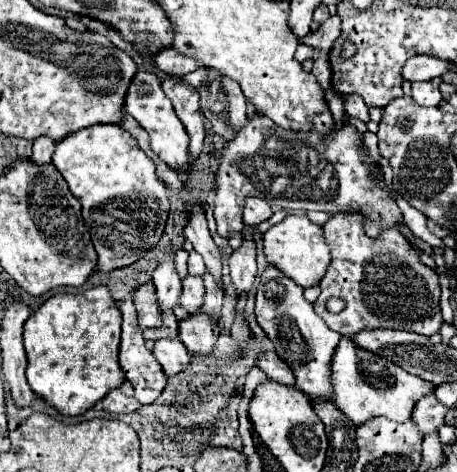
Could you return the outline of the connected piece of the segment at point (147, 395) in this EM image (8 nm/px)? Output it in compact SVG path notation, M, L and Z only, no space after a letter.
M126 294L126 298L120 304L124 322L122 322L122 342L120 342L120 368L126 374L126 380L134 386L134 398L140 404L152 404L160 392L166 386L166 376L158 364L158 360L152 356L152 352L144 346L144 336L142 330L138 328L138 316L136 316L136 308L134 308L134 300L130 294Z

